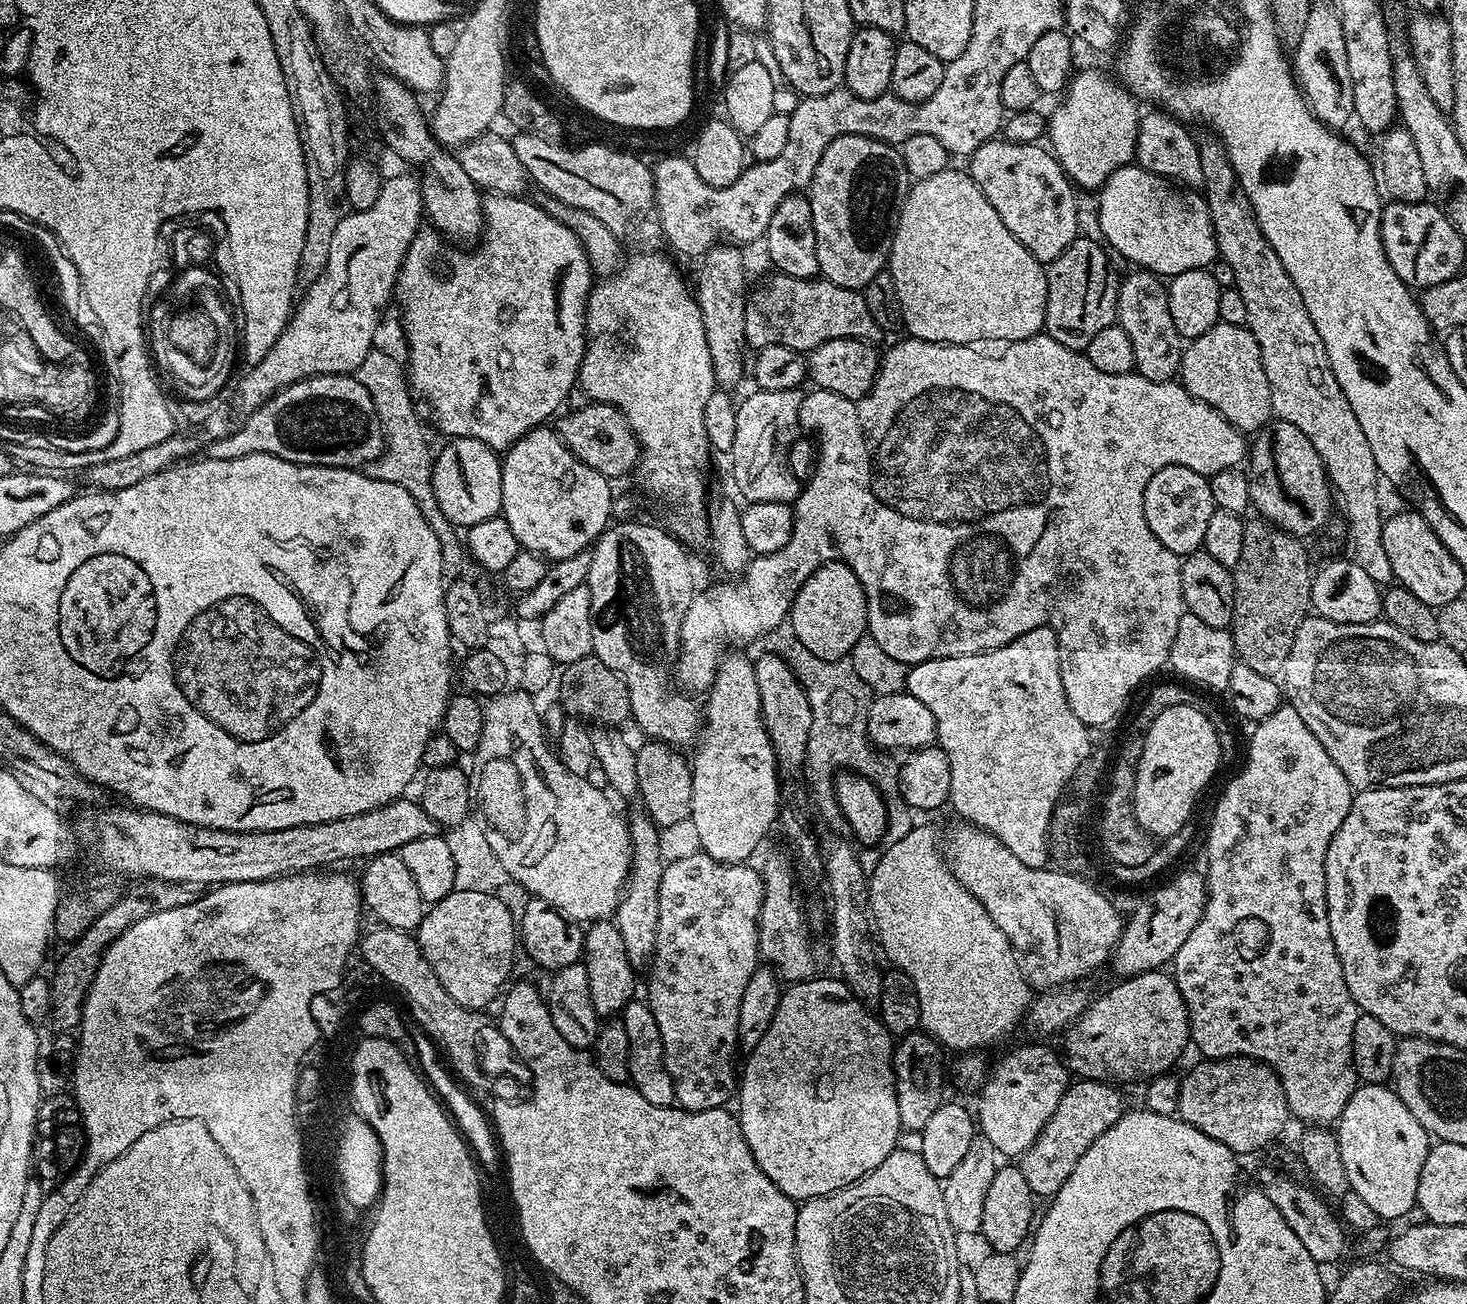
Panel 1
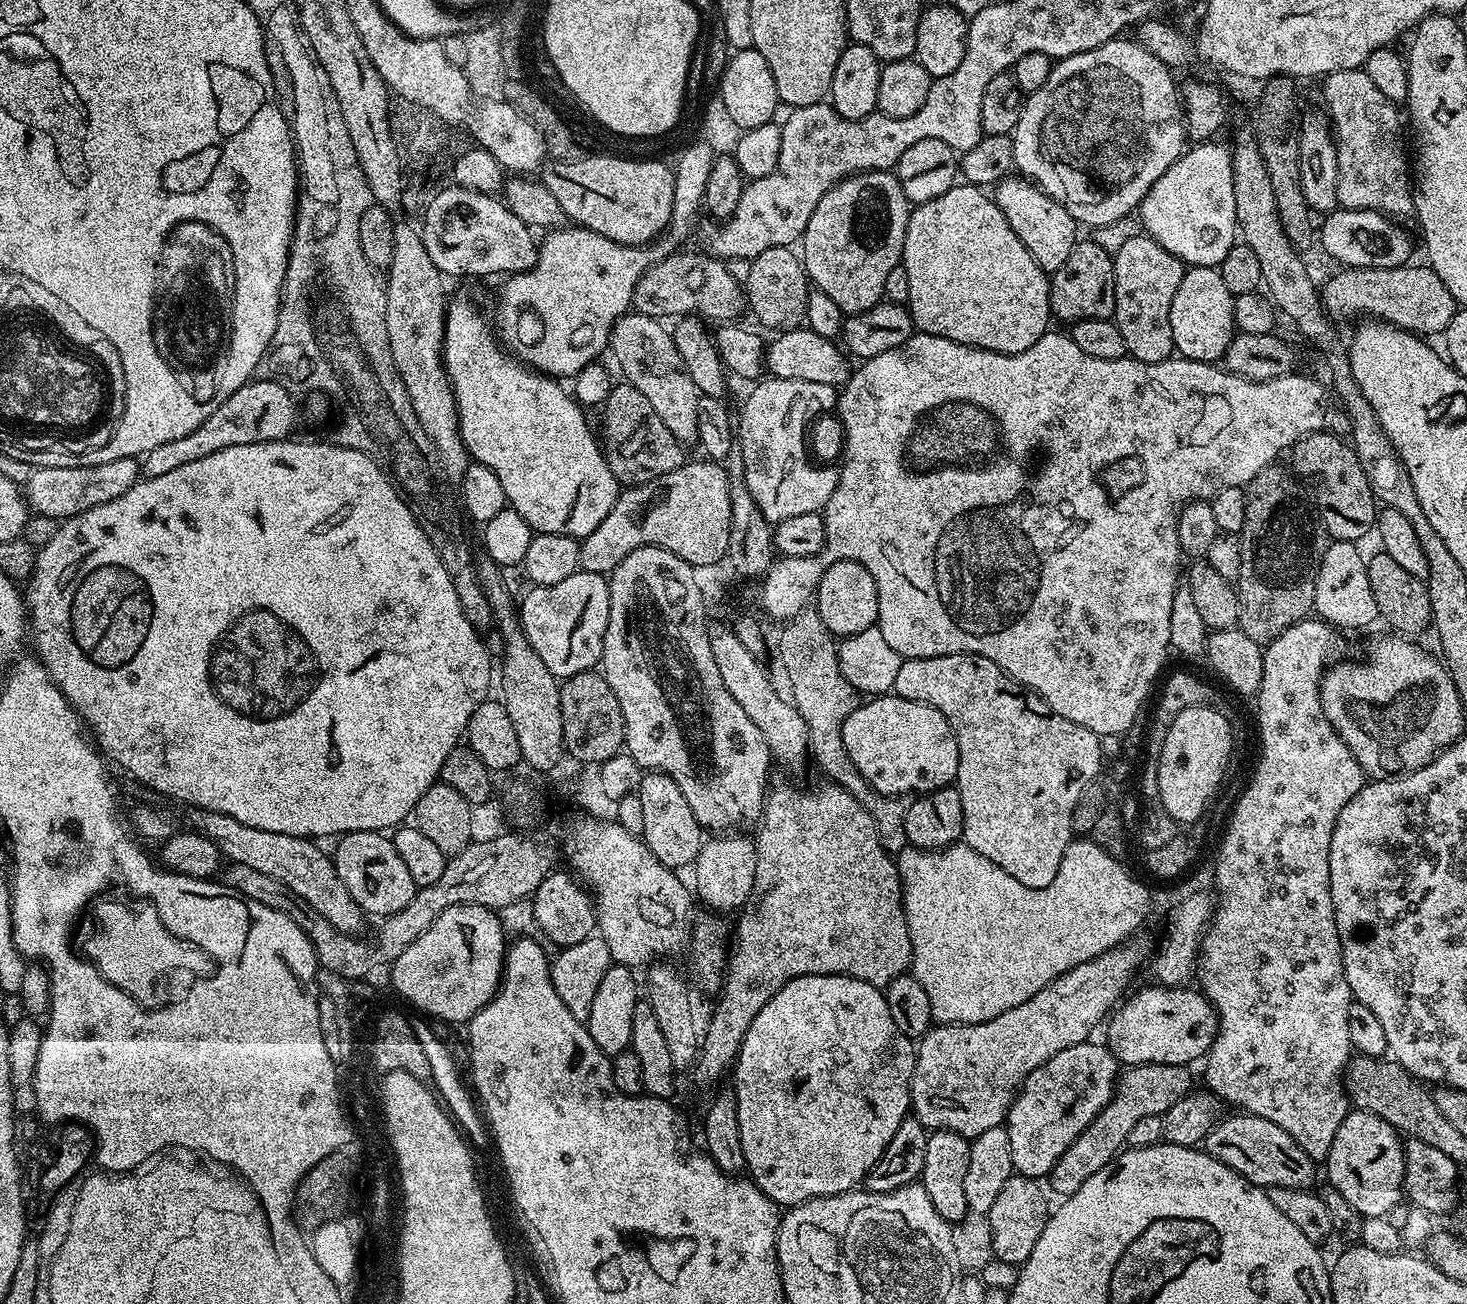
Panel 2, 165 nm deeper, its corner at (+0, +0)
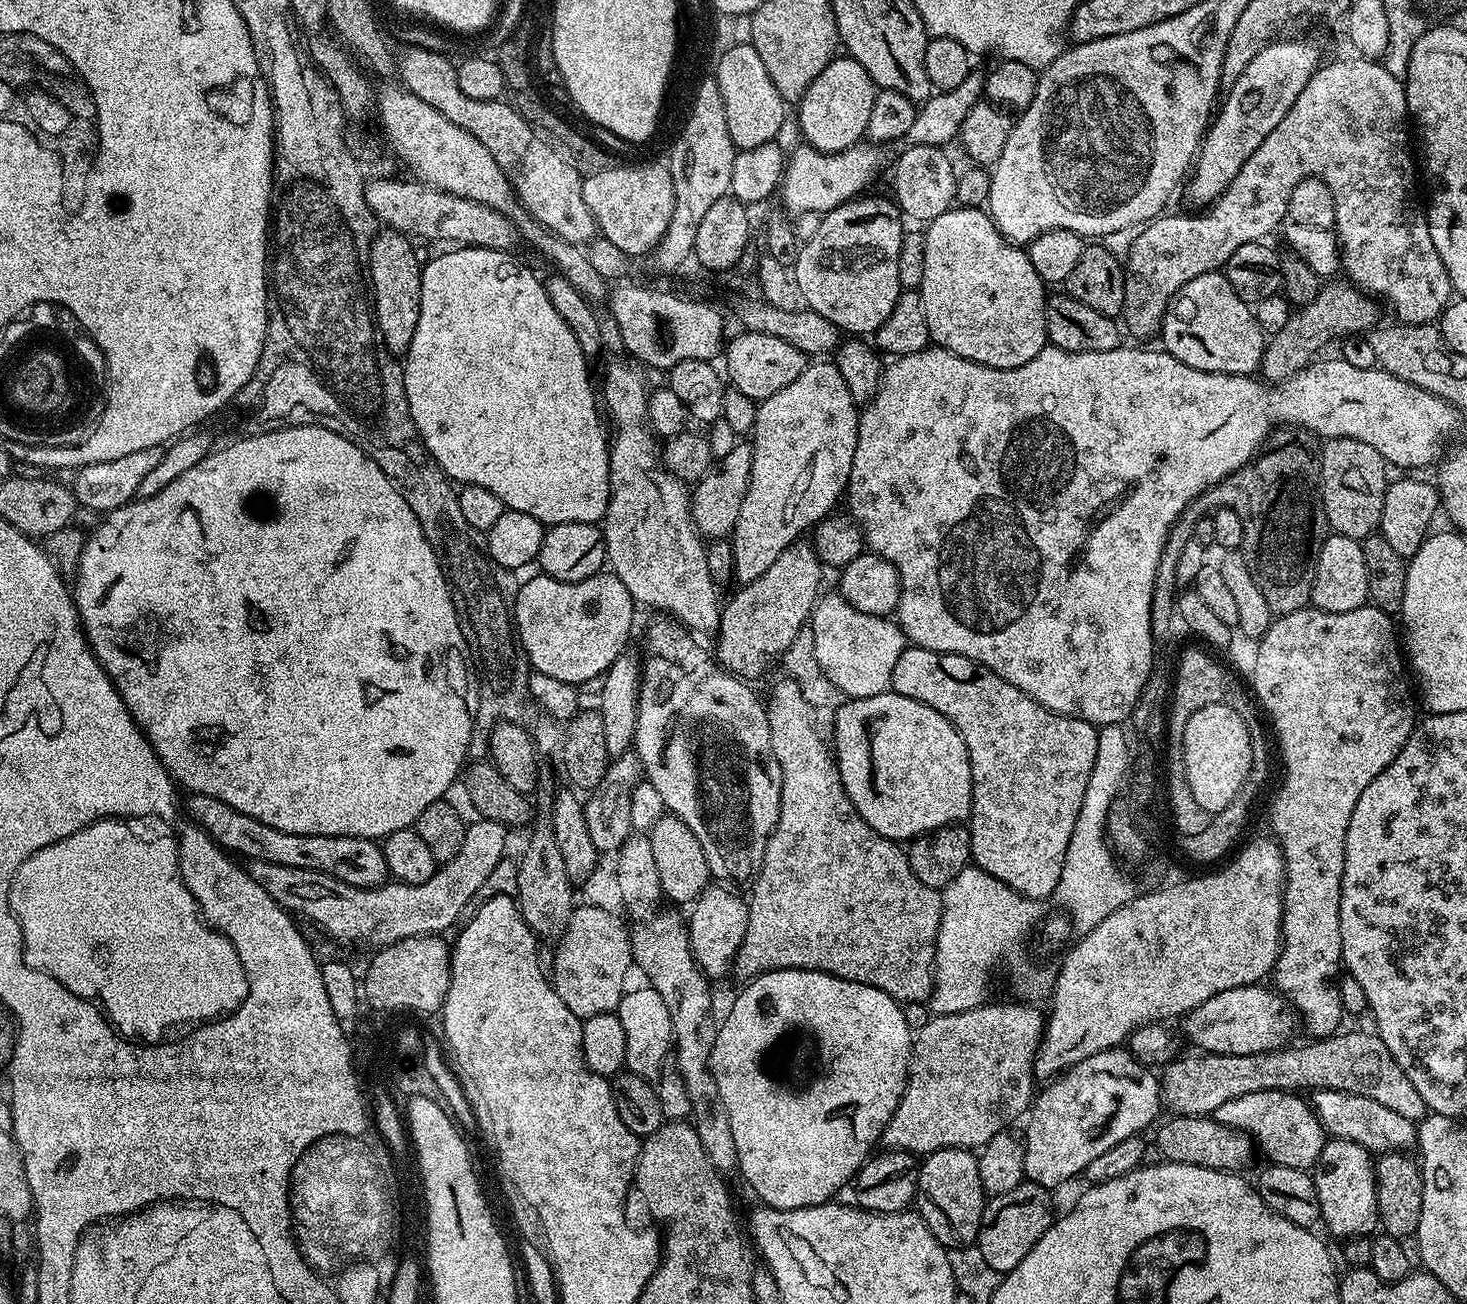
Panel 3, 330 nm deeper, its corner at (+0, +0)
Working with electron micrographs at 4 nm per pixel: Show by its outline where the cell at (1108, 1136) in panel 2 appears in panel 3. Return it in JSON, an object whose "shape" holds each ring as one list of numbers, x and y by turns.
{"shape":[[1372,1030,1344,1031,1313,1039,1308,1042,1312,1044,1304,1044,1301,1048,1285,1046,1275,1052,1241,1056,1181,1055,1171,1064,1163,1065,1159,1077,1163,1103,1167,1107,1169,1104,1173,1108,1172,1112,1181,1116,1207,1117,1216,1113,1222,1102,1230,1102,1230,1098,1242,1098,1242,1094,1329,1088,1374,1098,1374,1102,1382,1102,1382,1106,1398,1110,1402,1118,1417,1122,1424,1119,1429,1114,1426,1102,1422,1102,1422,1094,1414,1090,1414,1082,1406,1078,1402,1066,1394,1062,1390,1050,1386,1050,1386,1042,1382,1042,1382,1038]]}

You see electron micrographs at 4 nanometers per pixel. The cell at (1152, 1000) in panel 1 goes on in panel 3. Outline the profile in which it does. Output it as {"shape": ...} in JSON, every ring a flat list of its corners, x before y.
{"shape":[[1263,983,1238,986,1234,990,1222,990,1222,994,1214,994,1214,998,1206,998,1202,1006,1198,1006,1183,1017,1184,1032,1192,1044,1197,1044,1199,1051,1213,1056,1241,1056,1242,1054,1258,1054,1259,1052,1275,1052,1287,1045,1288,1040,1298,1032,1298,1013,1288,1002,1287,996,1280,995,1275,987,1264,988]]}

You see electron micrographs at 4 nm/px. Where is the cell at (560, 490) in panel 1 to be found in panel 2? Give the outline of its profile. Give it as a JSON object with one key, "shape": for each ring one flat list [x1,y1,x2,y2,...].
{"shape":[[460,292,456,297,449,299,446,304,444,313,444,368,448,371,448,378,452,382,452,391,456,394,456,409,460,412,460,433,462,442,466,446,469,457,475,463,486,466,498,474,498,482,502,482,504,499,507,507,513,508,526,522,531,526,533,533,539,534,566,534,583,538,588,536,610,514,614,502,620,497,622,485,614,478,614,474,608,465,608,459,604,457,604,449,601,441,592,433,592,428,588,425,588,420,584,417,585,409,570,395,569,389,563,388,559,379,544,375,543,372,537,372,535,368,527,365,522,360,517,360,515,356,509,354,498,343,497,333,493,325,488,324,482,317,476,313,476,304,467,296,466,293]]}

